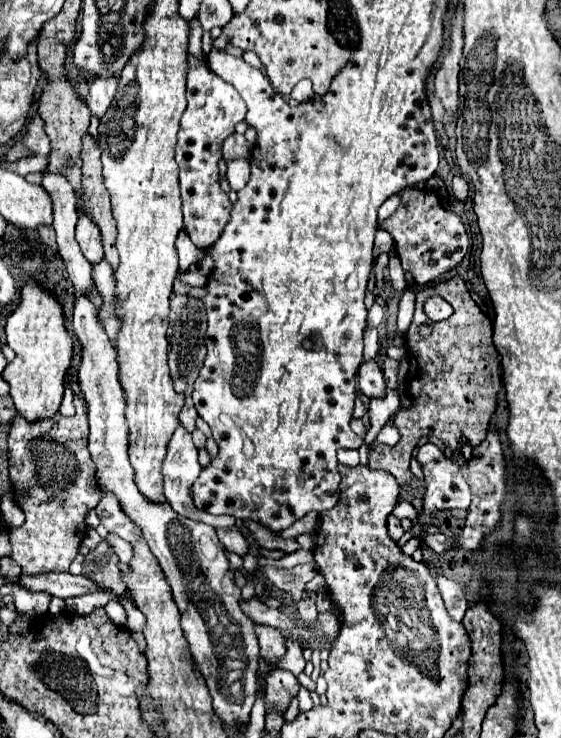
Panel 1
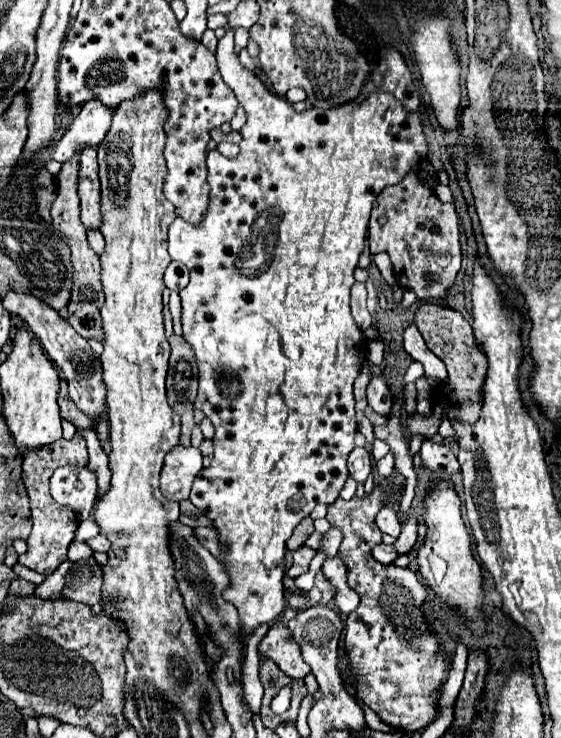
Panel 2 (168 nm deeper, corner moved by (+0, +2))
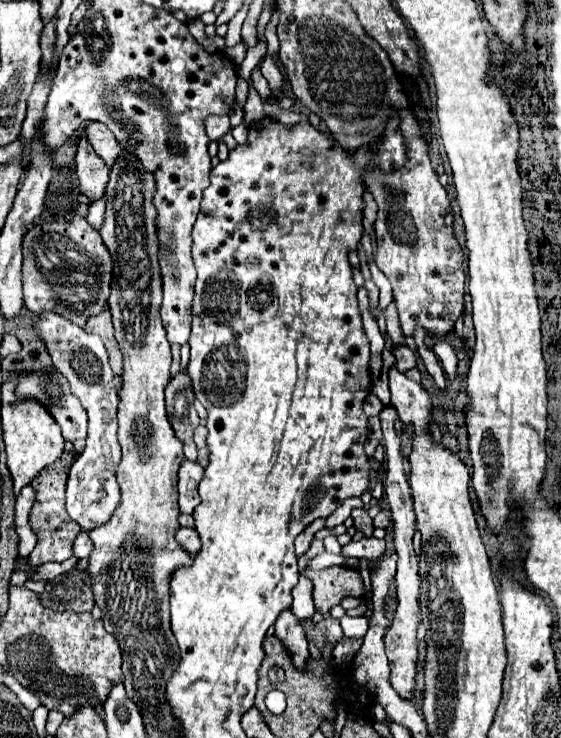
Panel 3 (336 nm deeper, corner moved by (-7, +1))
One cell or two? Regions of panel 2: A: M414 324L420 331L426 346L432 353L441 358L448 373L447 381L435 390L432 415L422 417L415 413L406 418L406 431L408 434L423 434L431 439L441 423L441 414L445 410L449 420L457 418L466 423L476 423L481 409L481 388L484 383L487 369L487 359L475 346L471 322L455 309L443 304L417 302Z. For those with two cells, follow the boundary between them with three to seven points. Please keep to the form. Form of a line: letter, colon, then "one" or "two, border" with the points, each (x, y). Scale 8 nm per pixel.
A: one

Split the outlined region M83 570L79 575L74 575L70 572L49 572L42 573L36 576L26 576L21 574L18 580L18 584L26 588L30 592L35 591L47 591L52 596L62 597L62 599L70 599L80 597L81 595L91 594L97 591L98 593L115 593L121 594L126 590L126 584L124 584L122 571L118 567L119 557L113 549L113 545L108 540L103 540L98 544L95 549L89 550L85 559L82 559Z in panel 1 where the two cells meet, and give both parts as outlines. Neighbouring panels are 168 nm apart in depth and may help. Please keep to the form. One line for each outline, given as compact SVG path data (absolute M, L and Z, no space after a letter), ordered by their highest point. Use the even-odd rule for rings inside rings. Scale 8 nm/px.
M103 540L95 549L89 550L85 559L82 559L83 570L81 575L89 577L98 585L121 594L126 590L122 571L118 567L119 557L108 540Z
M49 572L36 576L26 576L21 574L18 584L30 592L47 591L52 596L70 599L80 597L81 595L98 593L113 593L113 590L98 585L91 578L84 575L74 575L70 572Z

